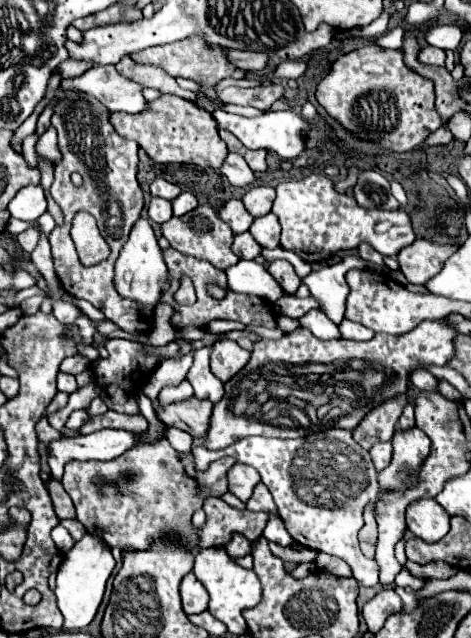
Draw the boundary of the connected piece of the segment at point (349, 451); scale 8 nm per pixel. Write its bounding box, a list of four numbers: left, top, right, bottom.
[192,428,378,586]

